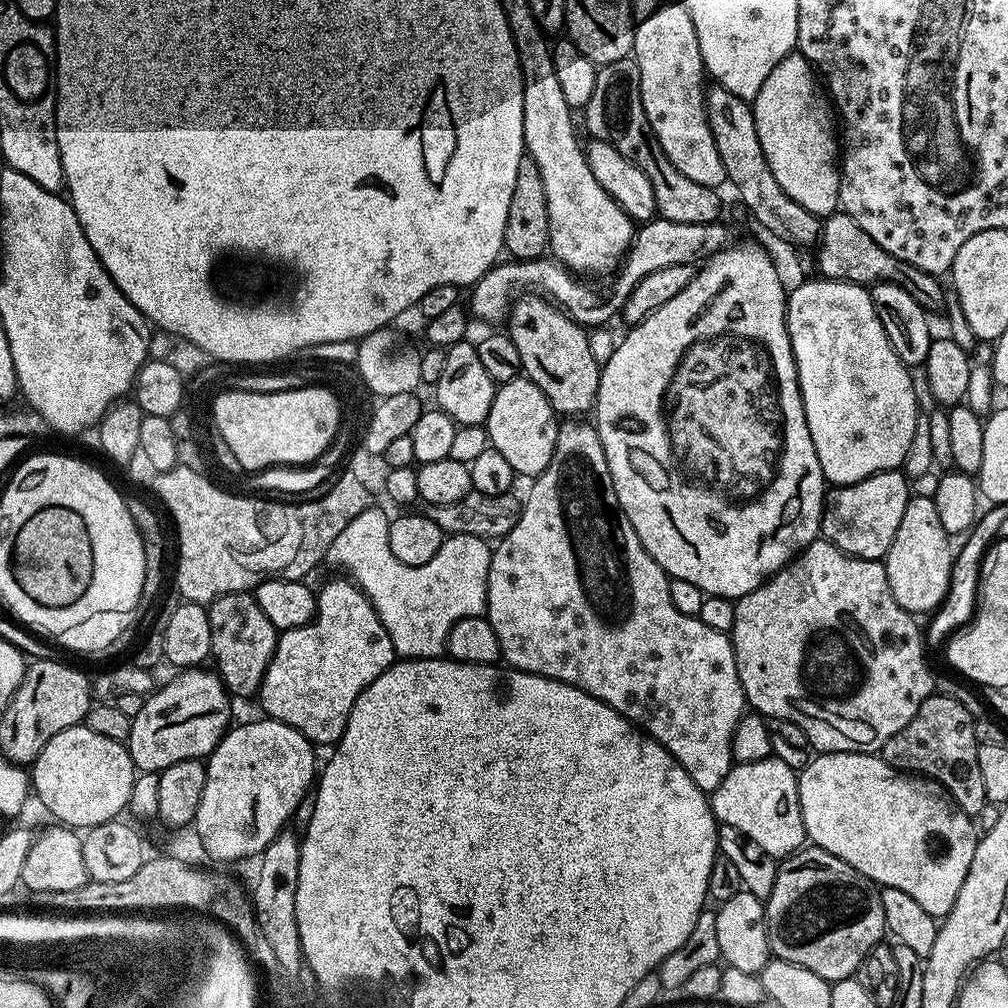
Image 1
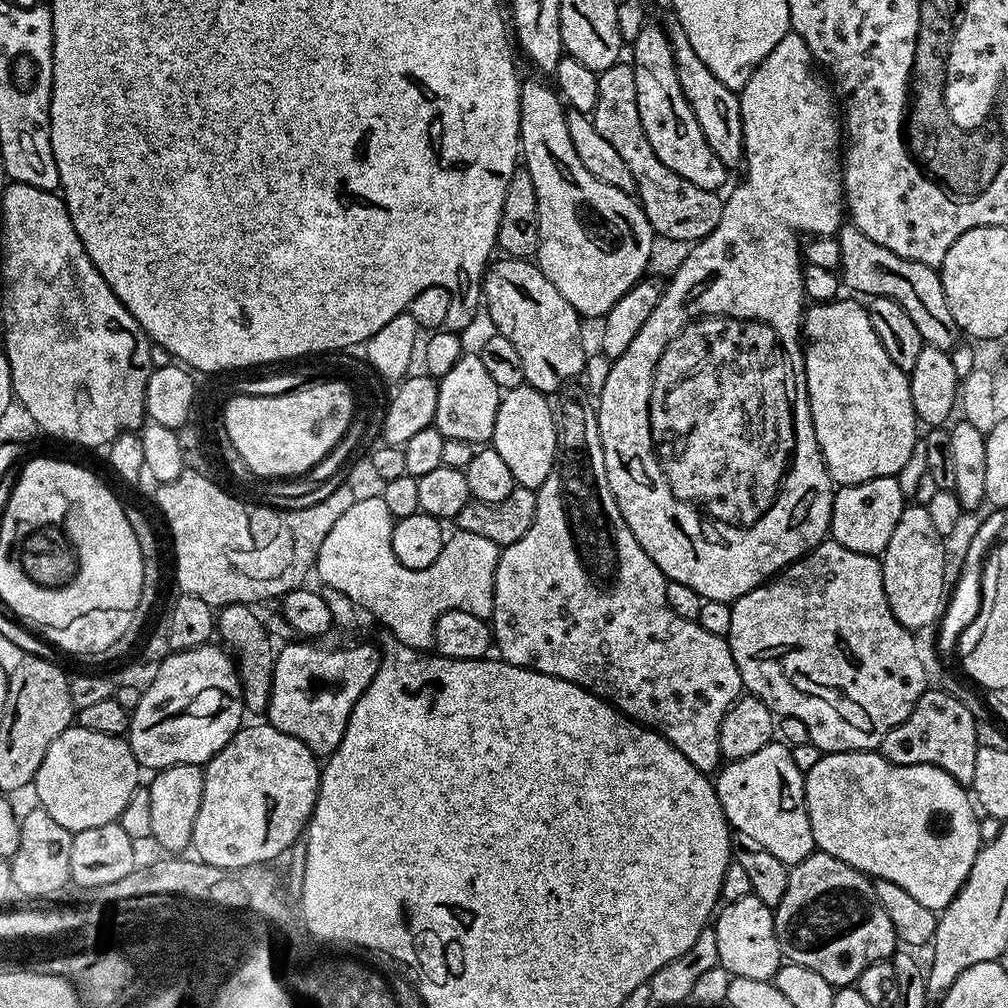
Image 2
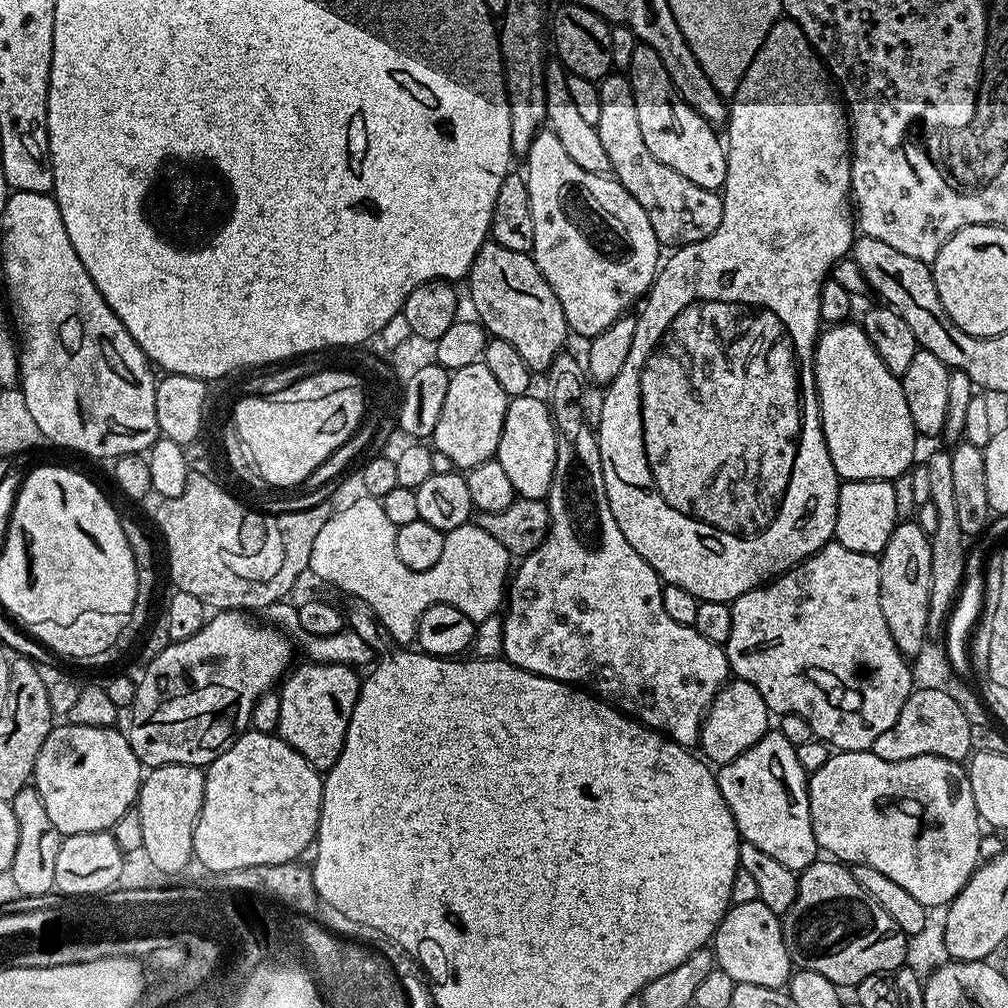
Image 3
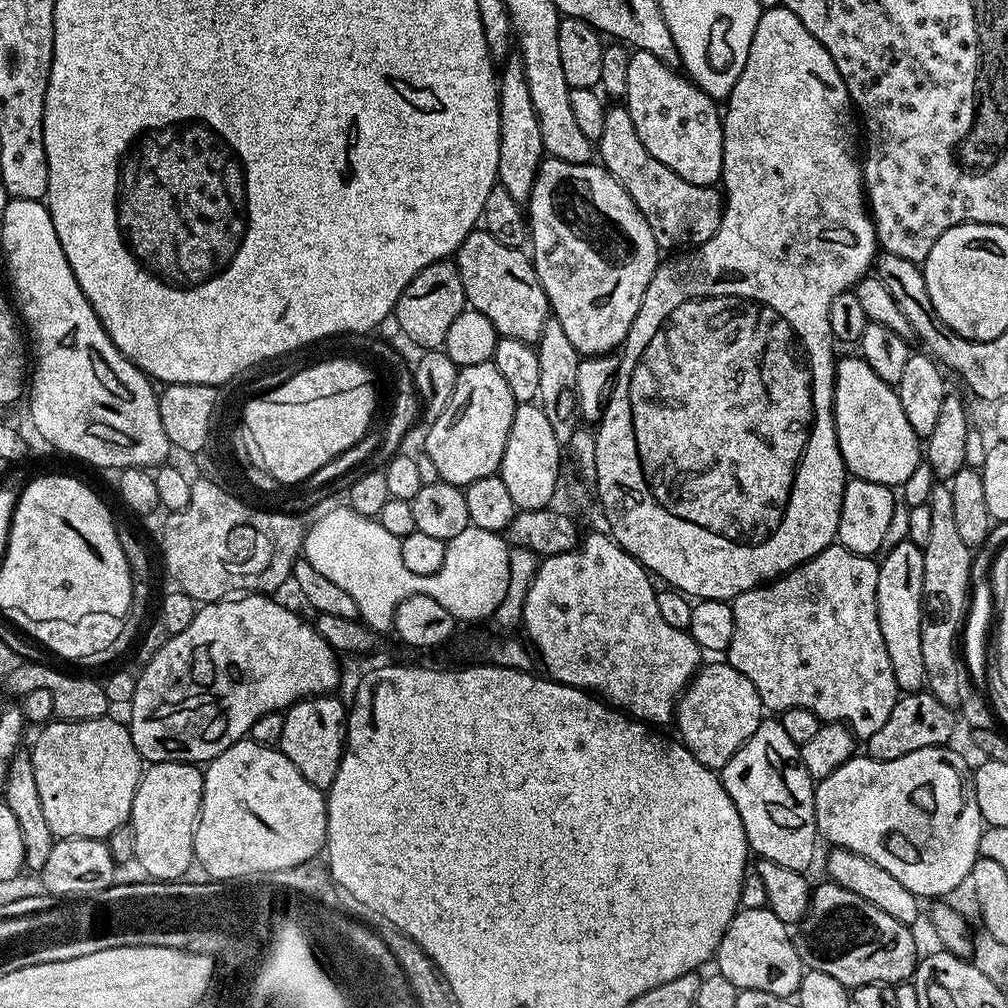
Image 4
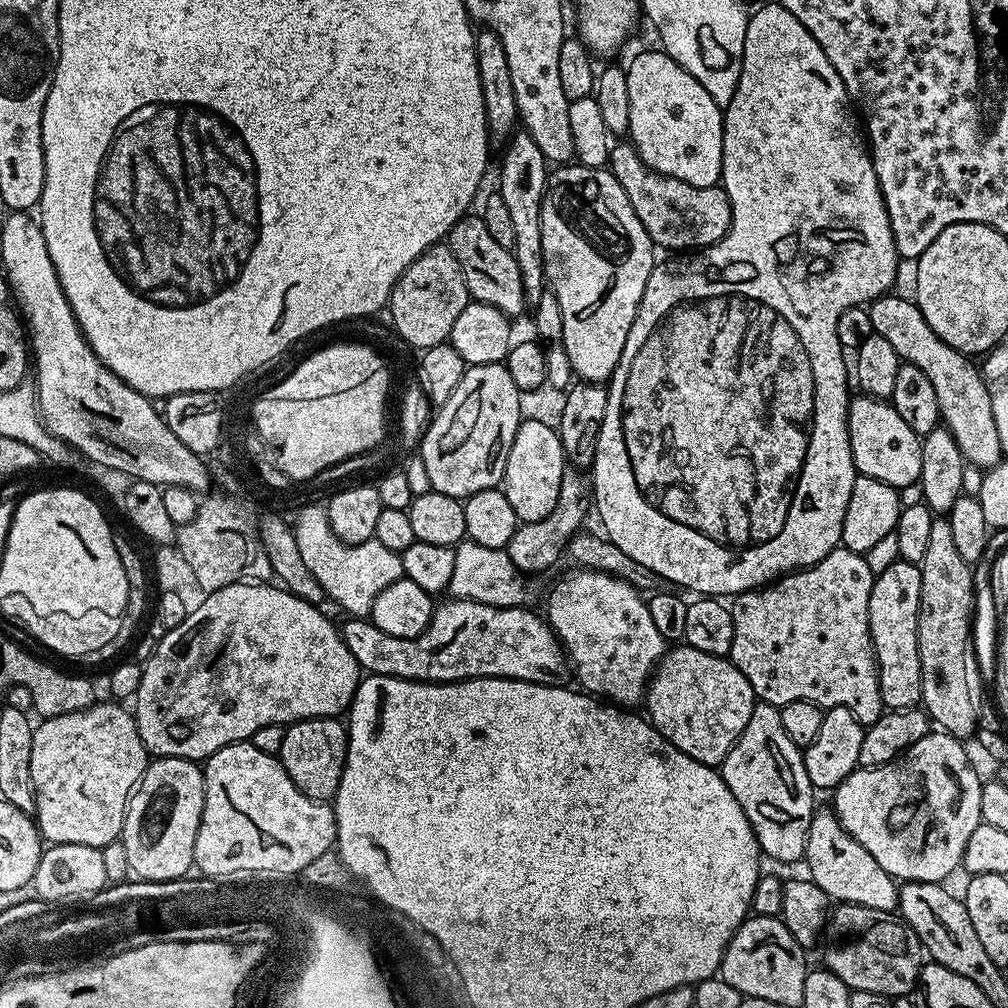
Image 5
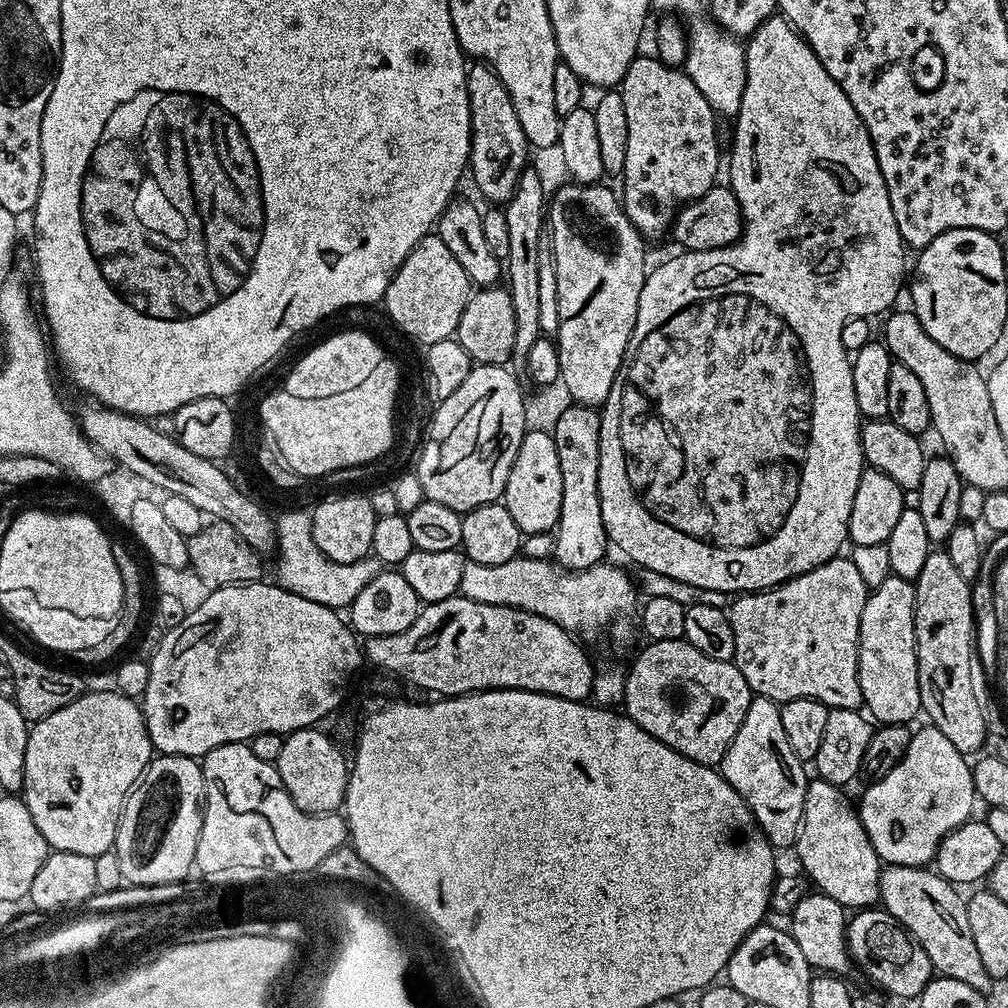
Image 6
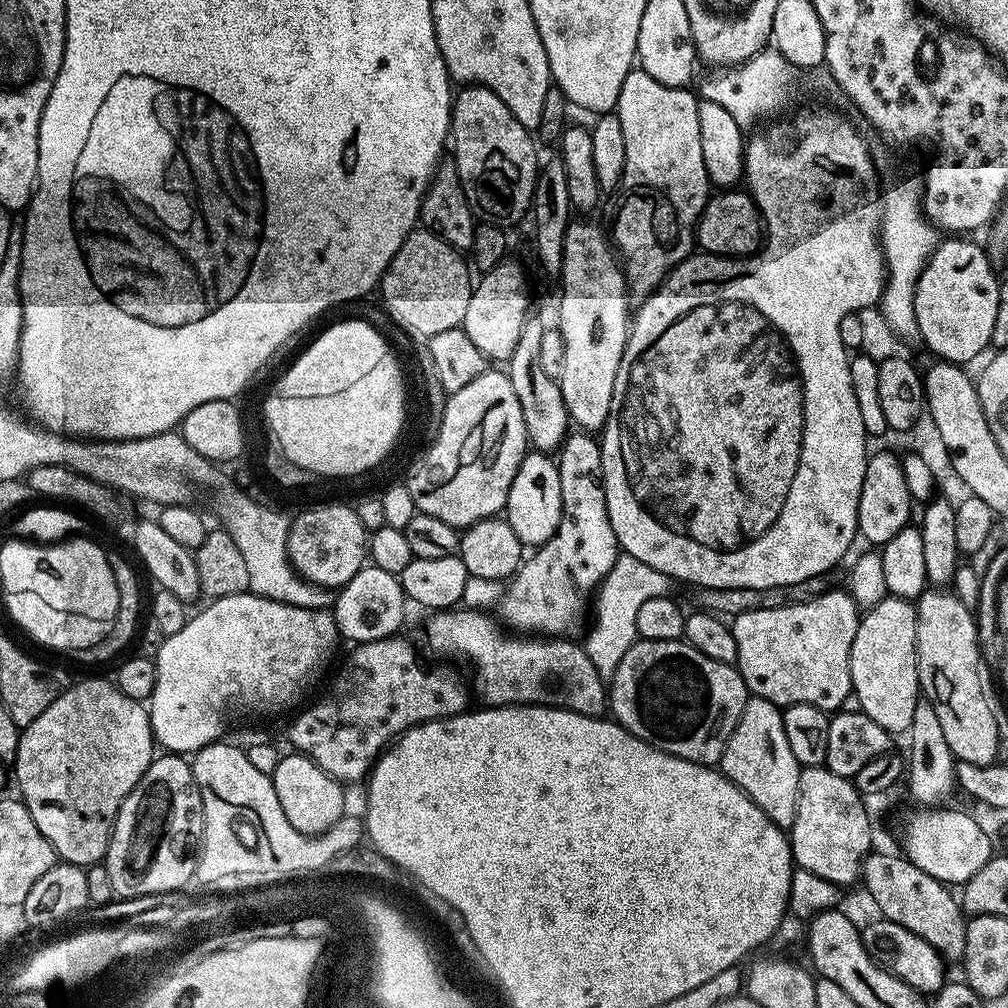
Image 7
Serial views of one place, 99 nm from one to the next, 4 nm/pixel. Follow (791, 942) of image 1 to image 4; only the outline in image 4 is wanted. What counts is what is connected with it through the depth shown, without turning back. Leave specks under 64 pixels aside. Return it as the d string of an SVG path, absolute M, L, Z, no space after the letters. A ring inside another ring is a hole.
M831 882L823 883L813 887L810 906L794 932L796 949L805 969L822 970L822 974L832 975L849 990L867 984L895 986L911 981L918 963L911 927L898 922L898 918L890 918L886 910L878 910L878 906L866 902L866 898L858 898L858 894L853 894L851 890Z

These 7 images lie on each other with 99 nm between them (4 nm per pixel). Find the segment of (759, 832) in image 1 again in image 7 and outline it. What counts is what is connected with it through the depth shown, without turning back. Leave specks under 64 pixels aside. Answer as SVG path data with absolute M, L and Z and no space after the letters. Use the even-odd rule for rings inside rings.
M760 696L749 698L742 710L742 718L738 718L738 726L734 726L730 734L718 768L764 811L770 822L788 830L798 810L798 778L802 765L790 751L790 742L786 742L783 717L783 711L770 701Z

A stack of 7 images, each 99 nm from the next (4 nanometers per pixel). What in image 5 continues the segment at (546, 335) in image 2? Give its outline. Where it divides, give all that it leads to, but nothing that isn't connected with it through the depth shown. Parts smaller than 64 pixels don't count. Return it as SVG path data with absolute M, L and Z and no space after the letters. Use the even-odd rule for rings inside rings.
M465 214L446 237L448 248L458 258L458 266L462 266L462 278L466 278L468 295L473 301L486 303L496 307L509 318L515 318L526 308L524 303L524 287L522 274L518 270L518 262L512 257L511 248L498 246L494 238L490 238L490 230L486 230L483 215Z

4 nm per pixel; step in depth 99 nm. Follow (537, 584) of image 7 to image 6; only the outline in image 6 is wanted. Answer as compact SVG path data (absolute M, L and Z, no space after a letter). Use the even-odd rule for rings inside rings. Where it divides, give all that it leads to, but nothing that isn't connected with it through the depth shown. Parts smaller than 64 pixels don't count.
M571 403L551 432L558 450L558 470L562 470L562 510L554 529L551 555L565 570L579 570L601 563L610 549L602 522L602 502L598 498L598 442L600 413L587 404Z

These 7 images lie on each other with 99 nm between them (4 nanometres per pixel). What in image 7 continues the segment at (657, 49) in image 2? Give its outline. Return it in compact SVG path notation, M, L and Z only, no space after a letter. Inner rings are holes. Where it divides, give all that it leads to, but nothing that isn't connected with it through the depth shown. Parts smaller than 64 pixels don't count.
M641 70L628 72L626 82L622 82L614 114L618 122L622 122L622 138L626 138L626 166L622 181L624 197L620 200L612 232L610 228L610 239L622 261L628 290L633 297L643 298L655 292L677 264L693 255L696 223L710 199L710 181L699 134L699 104L695 91L687 87L662 86Z

